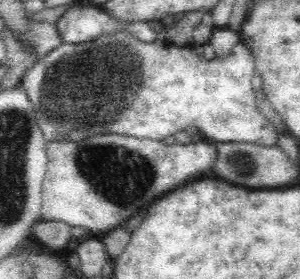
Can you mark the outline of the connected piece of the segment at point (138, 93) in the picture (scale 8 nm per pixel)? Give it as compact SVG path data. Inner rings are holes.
M117 32L101 34L92 42L63 42L37 59L22 77L20 85L31 102L35 121L43 132L46 143L61 139L81 141L91 135L107 133L163 140L193 125L209 142L249 142L272 146L277 143L278 133L257 108L256 90L251 84L253 77L254 57L241 41L231 49L229 56L207 60L193 53L191 45L177 46L158 39L147 43L127 32Z

